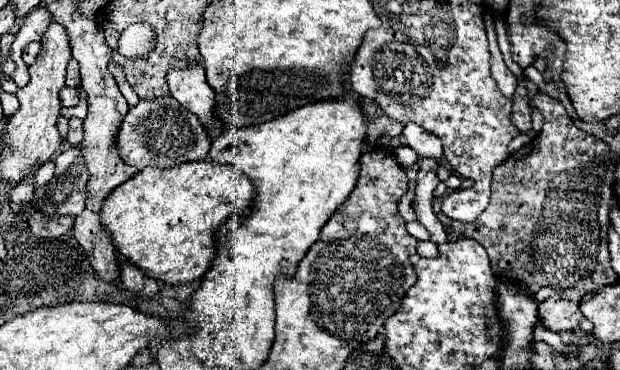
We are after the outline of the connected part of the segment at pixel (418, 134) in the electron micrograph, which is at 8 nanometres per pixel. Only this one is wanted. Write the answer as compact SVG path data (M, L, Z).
M410 122L404 126L404 144L410 146L420 158L442 158L442 144L434 134L428 134L418 124Z

